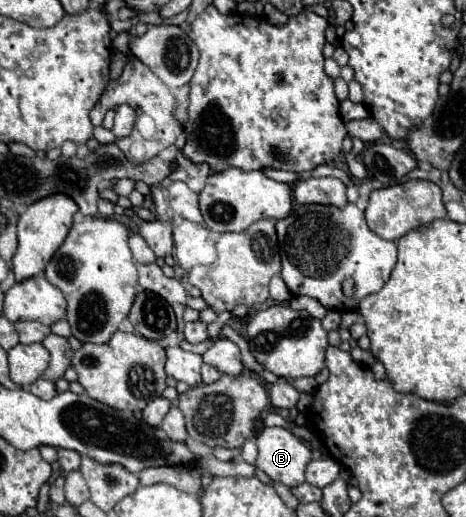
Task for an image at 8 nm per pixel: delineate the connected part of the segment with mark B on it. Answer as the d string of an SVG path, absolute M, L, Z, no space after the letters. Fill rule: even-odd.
M264 427L256 435L256 443L260 451L256 467L260 471L286 487L304 483L304 469L312 461L312 453L296 435L284 427Z

